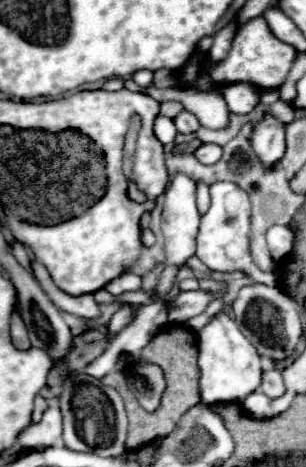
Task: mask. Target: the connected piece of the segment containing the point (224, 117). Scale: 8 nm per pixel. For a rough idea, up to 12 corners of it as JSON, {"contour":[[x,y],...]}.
{"contour":[[125,87],[152,95],[158,101],[180,101],[202,127],[230,125],[226,101],[220,93],[192,89]]}

